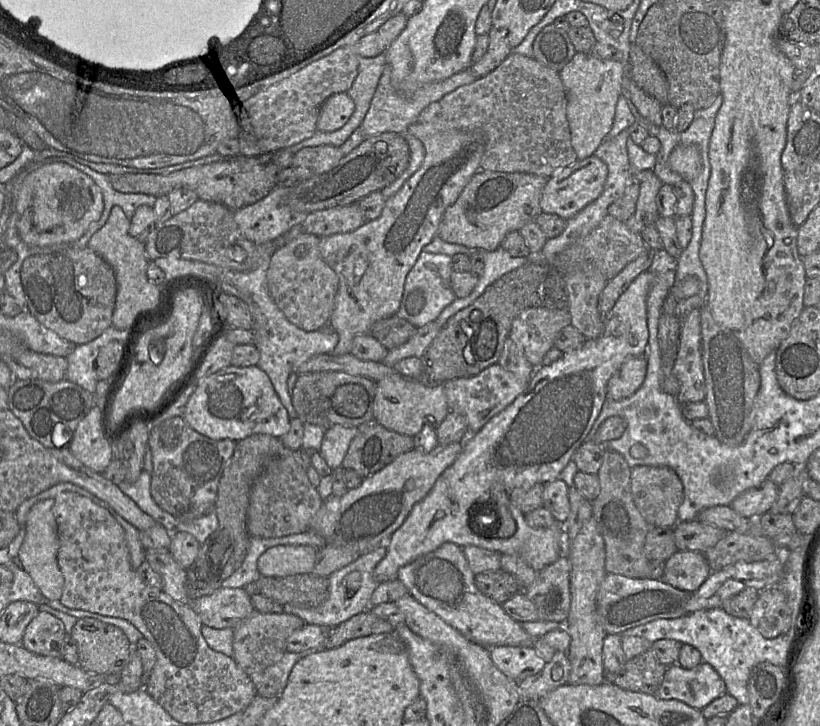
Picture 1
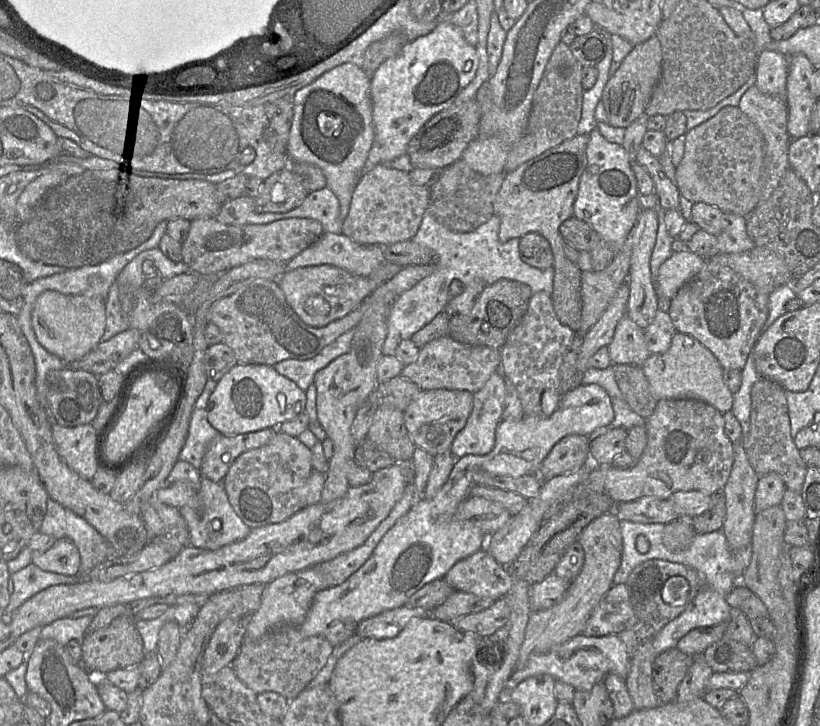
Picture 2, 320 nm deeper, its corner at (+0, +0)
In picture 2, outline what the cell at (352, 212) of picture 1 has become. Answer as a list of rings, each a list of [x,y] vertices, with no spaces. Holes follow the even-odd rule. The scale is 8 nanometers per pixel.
[[[377,164],[359,179],[342,232],[362,245],[386,245],[412,240],[430,203],[430,188],[412,183],[409,172]]]

